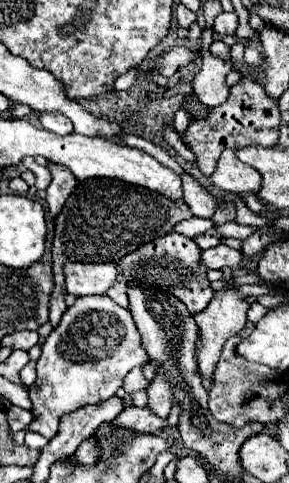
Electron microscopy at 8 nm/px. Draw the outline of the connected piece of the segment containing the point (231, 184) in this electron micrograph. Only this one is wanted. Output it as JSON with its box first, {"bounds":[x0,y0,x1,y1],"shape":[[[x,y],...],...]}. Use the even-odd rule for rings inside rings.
{"bounds":[211,150,261,192],"shape":[[[223,150],[217,170],[211,174],[213,186],[223,192],[257,192],[261,186],[261,176],[255,168],[243,164],[233,150]]]}

